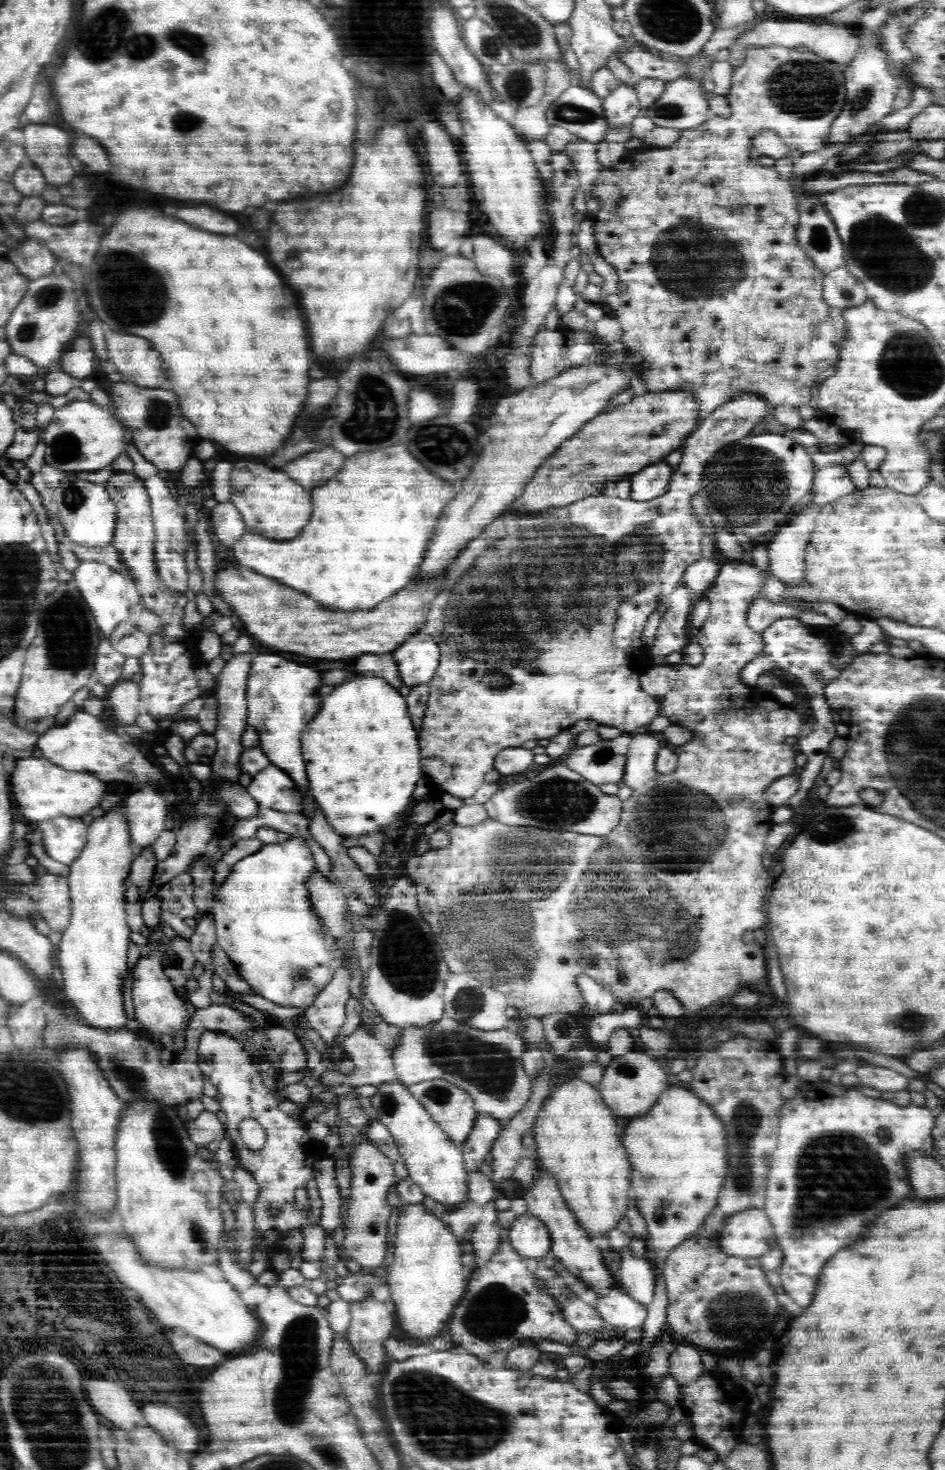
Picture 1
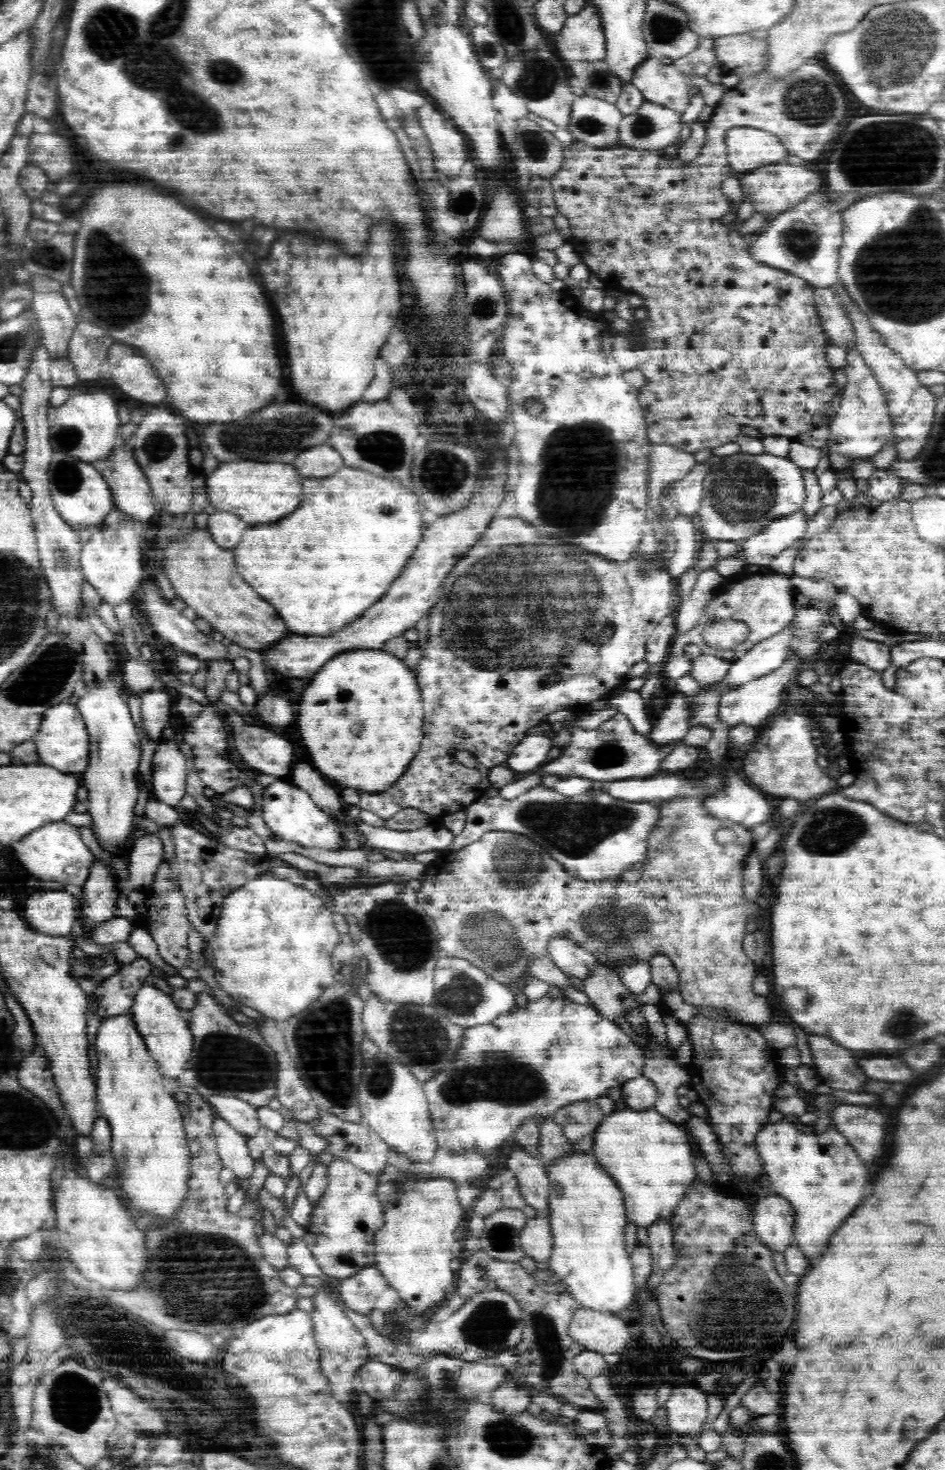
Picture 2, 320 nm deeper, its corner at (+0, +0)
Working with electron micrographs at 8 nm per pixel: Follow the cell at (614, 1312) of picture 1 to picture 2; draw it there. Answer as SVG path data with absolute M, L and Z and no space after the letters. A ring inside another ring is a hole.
M579 1307L569 1324L568 1334L585 1349L600 1354L621 1354L630 1340L627 1324L618 1315Z

